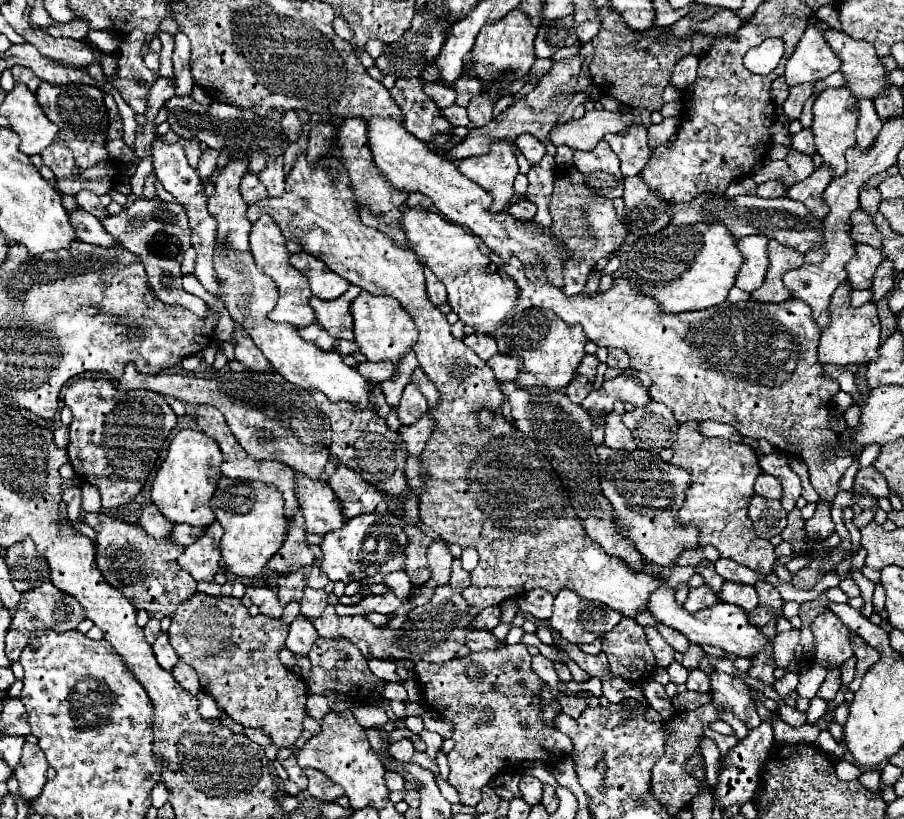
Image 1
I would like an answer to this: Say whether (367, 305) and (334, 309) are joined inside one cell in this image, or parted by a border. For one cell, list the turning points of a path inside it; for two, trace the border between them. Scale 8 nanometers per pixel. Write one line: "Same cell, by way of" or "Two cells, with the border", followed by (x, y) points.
Two cells, with the border (354, 339), (354, 317), (352, 316), (351, 307), (354, 303), (354, 300), (358, 296), (360, 296), (360, 294), (363, 291)

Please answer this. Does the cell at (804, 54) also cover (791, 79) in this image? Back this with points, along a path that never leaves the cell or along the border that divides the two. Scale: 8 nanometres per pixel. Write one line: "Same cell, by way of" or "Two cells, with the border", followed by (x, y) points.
Same cell, by way of (798, 67)

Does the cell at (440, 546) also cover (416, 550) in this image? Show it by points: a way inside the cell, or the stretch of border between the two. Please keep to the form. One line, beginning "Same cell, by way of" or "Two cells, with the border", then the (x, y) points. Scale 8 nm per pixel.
Two cells, with the border (414, 588), (425, 584), (430, 579), (431, 568), (427, 559), (427, 549), (433, 540)

